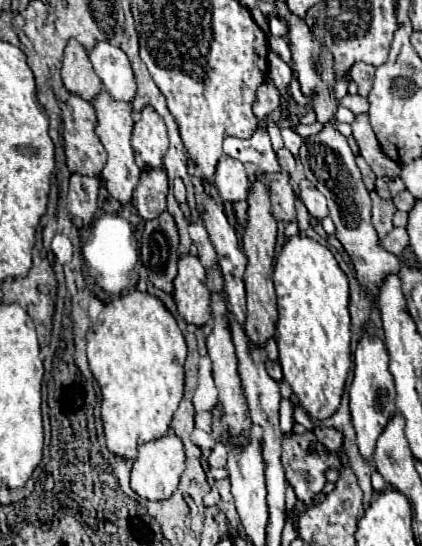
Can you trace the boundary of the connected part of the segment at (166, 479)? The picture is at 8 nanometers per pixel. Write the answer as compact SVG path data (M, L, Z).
M170 429L166 433L166 437L160 437L158 441L146 441L146 445L138 445L138 457L132 463L132 489L144 497L144 499L166 499L174 493L174 489L178 487L178 479L184 471L184 445L180 441L180 437Z

